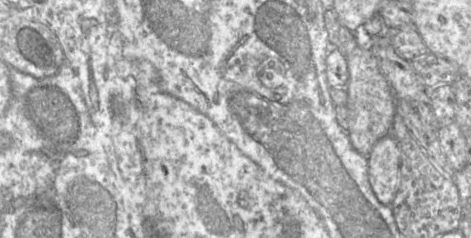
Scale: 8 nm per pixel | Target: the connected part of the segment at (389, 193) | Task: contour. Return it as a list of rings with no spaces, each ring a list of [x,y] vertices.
[[[390,134],[381,138],[373,146],[367,160],[371,188],[380,203],[390,206],[399,185],[399,142]]]

